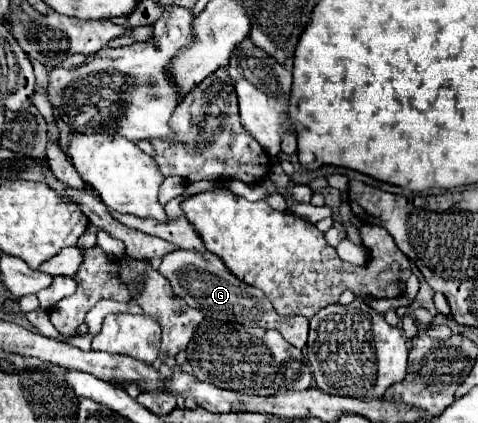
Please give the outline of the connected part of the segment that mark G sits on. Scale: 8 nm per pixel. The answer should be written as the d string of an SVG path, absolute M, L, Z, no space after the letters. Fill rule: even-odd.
M175 250L167 254L159 266L159 272L171 282L175 294L183 298L189 306L199 308L205 316L223 320L223 322L235 322L243 326L257 326L257 328L275 328L283 334L283 338L293 344L295 348L303 348L307 342L307 330L309 320L305 316L279 316L263 290L245 284L235 274L227 270L223 260L211 252L193 252L193 250Z

